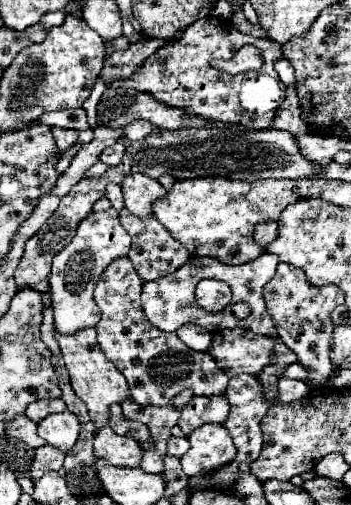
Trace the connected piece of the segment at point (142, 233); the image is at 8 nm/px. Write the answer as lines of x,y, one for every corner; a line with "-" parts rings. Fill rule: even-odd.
126,208
120,210
120,222
124,226
124,230
132,236
132,248
128,258
134,264
134,270
138,272
138,276
144,282
152,282
158,278
164,278
168,274
172,274
174,270
178,270
180,266
184,266
186,258
190,258
188,250
184,250
184,246
180,246
180,242
176,242
162,226
160,222
156,222
154,216
150,218
136,218
134,214
130,214

